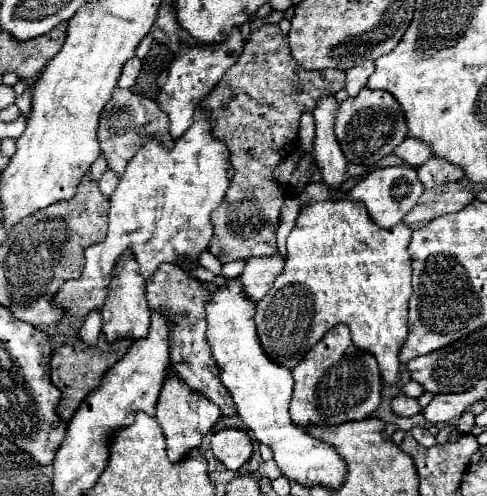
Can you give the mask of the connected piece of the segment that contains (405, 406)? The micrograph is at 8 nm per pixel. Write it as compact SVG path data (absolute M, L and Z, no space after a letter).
M399 394L393 400L393 412L399 416L415 416L421 412L421 406L419 406L417 398L409 398L405 394Z

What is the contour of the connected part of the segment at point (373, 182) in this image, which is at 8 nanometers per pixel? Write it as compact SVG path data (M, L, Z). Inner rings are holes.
M389 166L375 172L369 172L361 182L357 182L347 198L365 204L369 218L381 228L391 228L403 220L403 216L417 204L417 198L423 194L423 184L417 180L417 172L409 166Z

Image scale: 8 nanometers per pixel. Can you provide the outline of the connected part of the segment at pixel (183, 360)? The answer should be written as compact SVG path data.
M161 264L153 280L147 282L147 300L149 300L149 308L161 314L169 326L171 336L169 336L167 376L171 374L179 376L193 392L203 394L213 404L217 404L223 416L227 418L237 416L237 410L233 408L233 398L229 396L229 390L221 384L217 362L213 360L209 342L205 340L205 330L207 330L205 304L211 300L211 292L203 286L203 282L181 272L181 268L177 268L175 264Z

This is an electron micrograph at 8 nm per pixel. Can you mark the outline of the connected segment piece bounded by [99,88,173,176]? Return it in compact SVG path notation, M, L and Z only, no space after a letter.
M115 88L113 98L107 102L107 106L105 106L103 114L101 114L101 124L99 124L99 144L101 144L101 152L109 160L109 170L113 170L117 176L123 176L127 162L153 136L159 142L163 142L165 148L173 148L173 140L169 138L167 114L161 112L159 104L155 100L147 100L143 96L137 96L131 90Z

